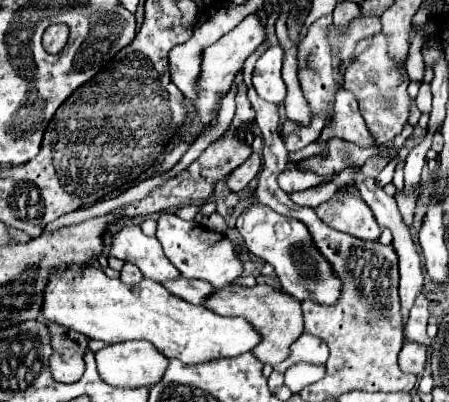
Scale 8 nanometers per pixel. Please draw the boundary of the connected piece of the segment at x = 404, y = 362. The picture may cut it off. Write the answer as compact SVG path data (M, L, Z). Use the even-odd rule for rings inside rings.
M406 341L398 355L398 365L402 373L414 373L416 377L420 377L426 365L426 347L420 343Z

